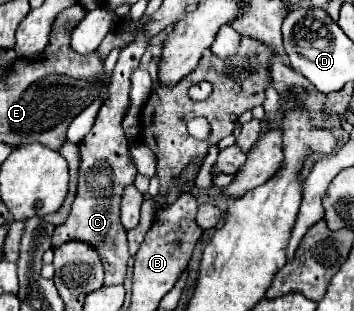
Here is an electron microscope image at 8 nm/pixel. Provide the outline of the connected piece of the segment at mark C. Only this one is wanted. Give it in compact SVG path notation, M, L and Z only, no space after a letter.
M139 29L132 44L124 47L120 52L120 59L112 71L110 81L110 99L102 103L98 117L94 121L92 131L80 143L80 177L78 177L78 191L72 203L72 211L64 225L58 225L52 235L52 247L58 247L70 239L80 239L98 247L106 277L104 285L120 285L126 277L126 263L128 263L128 245L126 245L126 229L120 225L120 197L122 189L130 185L136 177L136 167L128 151L128 139L122 131L122 119L128 109L128 89L131 86L131 75L140 65L140 59L146 50L149 38L145 30Z

